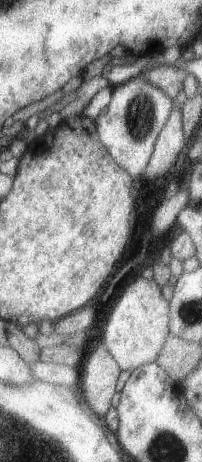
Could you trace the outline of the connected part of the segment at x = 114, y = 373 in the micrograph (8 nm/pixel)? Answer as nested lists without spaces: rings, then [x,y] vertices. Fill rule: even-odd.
[[[103,341],[91,356],[85,359],[81,388],[85,392],[84,397],[88,405],[98,415],[106,416],[112,410],[122,370],[119,360]]]

